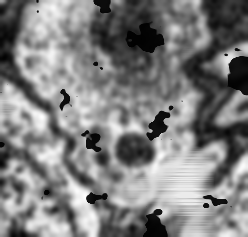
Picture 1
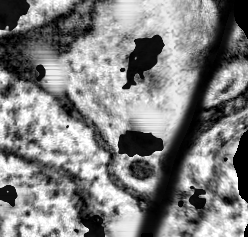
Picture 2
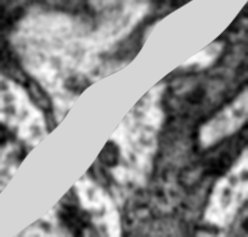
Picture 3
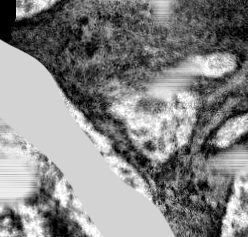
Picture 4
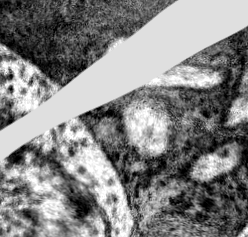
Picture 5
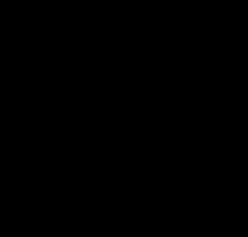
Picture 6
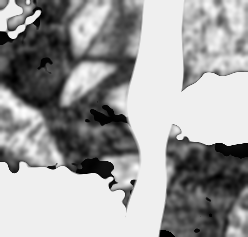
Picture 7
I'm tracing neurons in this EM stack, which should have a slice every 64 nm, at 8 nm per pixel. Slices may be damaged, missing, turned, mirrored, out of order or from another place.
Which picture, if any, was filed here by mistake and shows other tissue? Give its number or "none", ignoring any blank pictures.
none

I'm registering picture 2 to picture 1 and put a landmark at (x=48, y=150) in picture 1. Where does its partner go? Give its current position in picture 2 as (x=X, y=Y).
(x=90, y=161)

